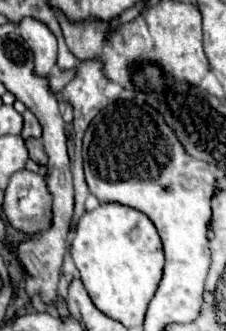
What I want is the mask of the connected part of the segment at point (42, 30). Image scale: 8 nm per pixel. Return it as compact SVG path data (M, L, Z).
M24 18L20 22L18 30L34 54L34 72L38 76L48 76L52 66L56 66L56 38L54 38L54 34L46 28L46 24L42 24L34 18Z

